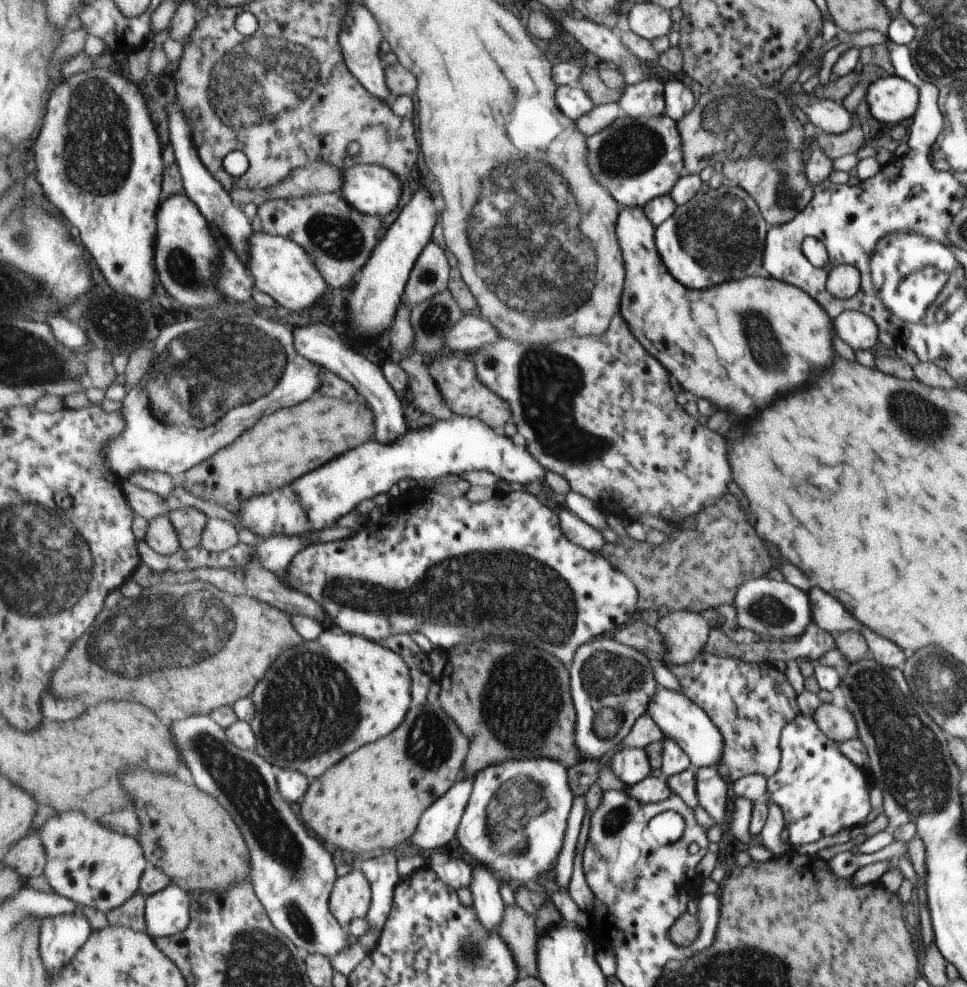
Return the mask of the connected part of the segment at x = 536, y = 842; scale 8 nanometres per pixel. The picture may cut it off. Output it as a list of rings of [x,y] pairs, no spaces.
[[[546,757],[510,759],[480,771],[458,831],[462,849],[501,877],[508,875],[522,882],[536,882],[540,874],[554,869],[576,800],[569,770],[564,761]]]

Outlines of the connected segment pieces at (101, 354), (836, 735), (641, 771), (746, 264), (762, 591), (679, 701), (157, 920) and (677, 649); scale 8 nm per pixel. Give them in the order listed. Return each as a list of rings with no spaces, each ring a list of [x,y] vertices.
[[[95,347],[86,358],[86,364],[89,364],[89,376],[93,389],[107,390],[110,384],[114,382],[123,382],[123,377],[116,372],[112,358],[114,355]]]
[[[821,703],[813,712],[818,728],[840,744],[843,740],[857,734],[857,724],[852,713],[846,708],[836,707],[833,703]]]
[[[624,747],[613,756],[610,766],[615,775],[630,787],[652,774],[652,762],[644,748]]]
[[[724,185],[718,189],[706,188],[698,191],[686,204],[676,207],[670,215],[658,226],[658,252],[666,256],[666,264],[670,264],[670,272],[674,277],[694,290],[712,288],[722,282],[740,280],[744,276],[768,276],[762,268],[762,254],[764,254],[764,240],[767,239],[770,226],[762,216],[761,209],[752,198],[740,198],[728,191]]]
[[[768,577],[747,580],[737,591],[734,606],[738,624],[768,639],[796,639],[813,627],[814,608],[810,596],[787,581],[775,581]]]
[[[659,687],[656,696],[651,700],[649,713],[654,717],[664,738],[678,743],[688,755],[692,766],[697,769],[718,766],[724,756],[725,739],[705,709],[690,700],[682,691]]]
[[[176,884],[147,897],[149,932],[155,938],[166,938],[184,933],[192,922],[190,892]]]
[[[676,610],[661,618],[656,628],[660,631],[667,654],[664,665],[683,665],[700,655],[708,642],[710,626],[697,612]]]

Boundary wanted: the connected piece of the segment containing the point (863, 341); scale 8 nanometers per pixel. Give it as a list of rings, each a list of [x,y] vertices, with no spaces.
[[[858,308],[838,315],[834,319],[834,328],[837,335],[855,352],[870,350],[878,342],[880,333],[877,322]]]

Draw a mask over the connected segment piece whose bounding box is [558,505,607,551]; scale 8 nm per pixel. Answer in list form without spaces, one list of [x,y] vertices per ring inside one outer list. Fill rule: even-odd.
[[[566,505],[558,507],[558,514],[561,518],[562,530],[576,544],[582,545],[590,551],[595,551],[601,549],[607,543],[604,534],[600,530],[580,518]]]

